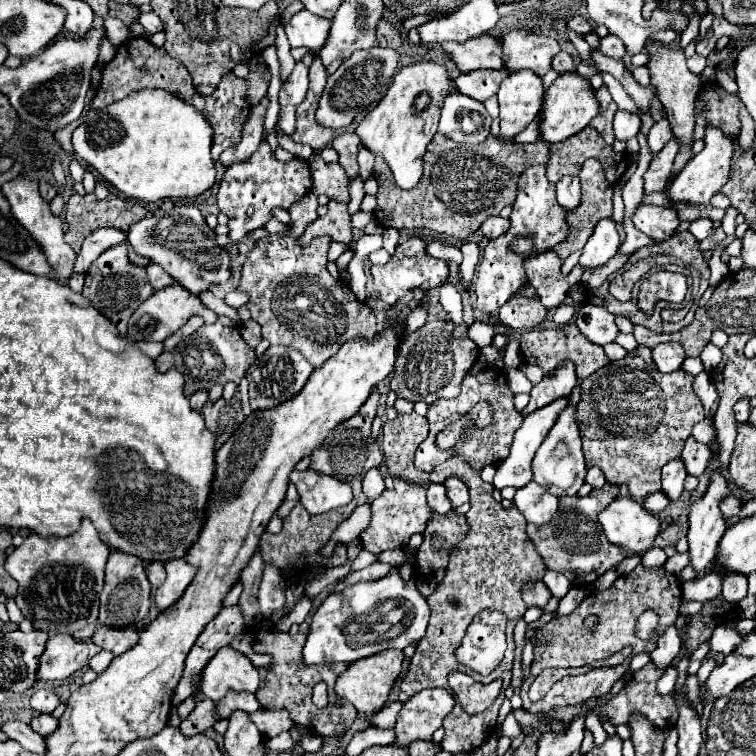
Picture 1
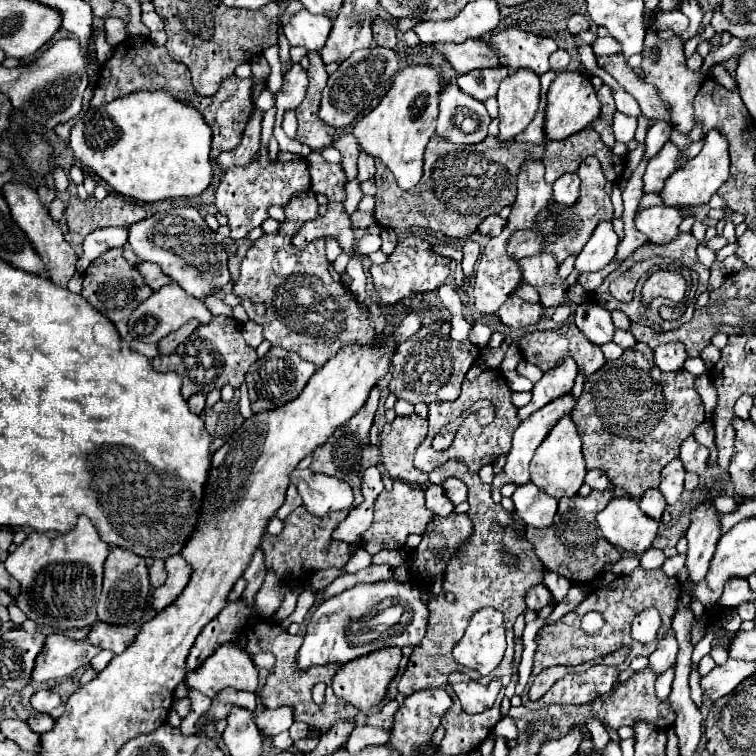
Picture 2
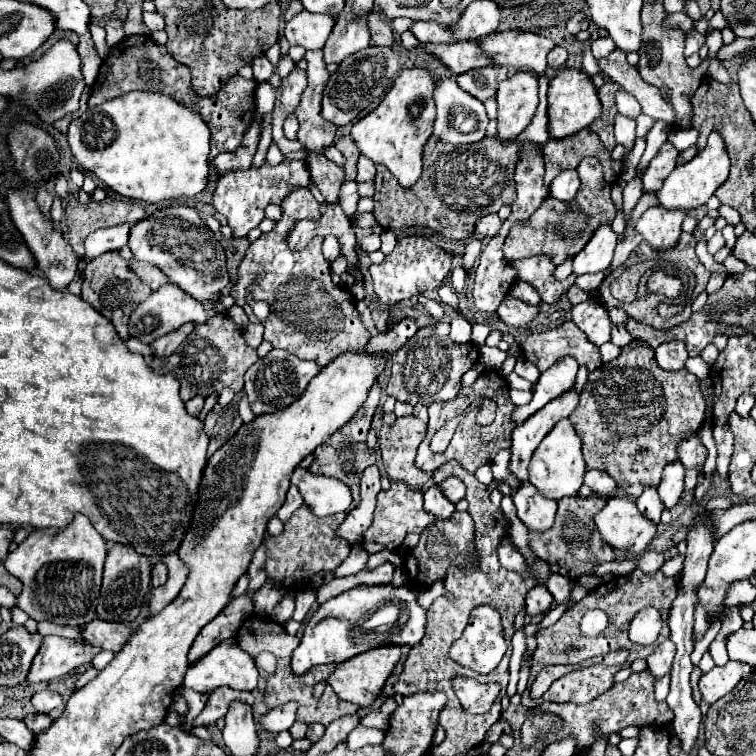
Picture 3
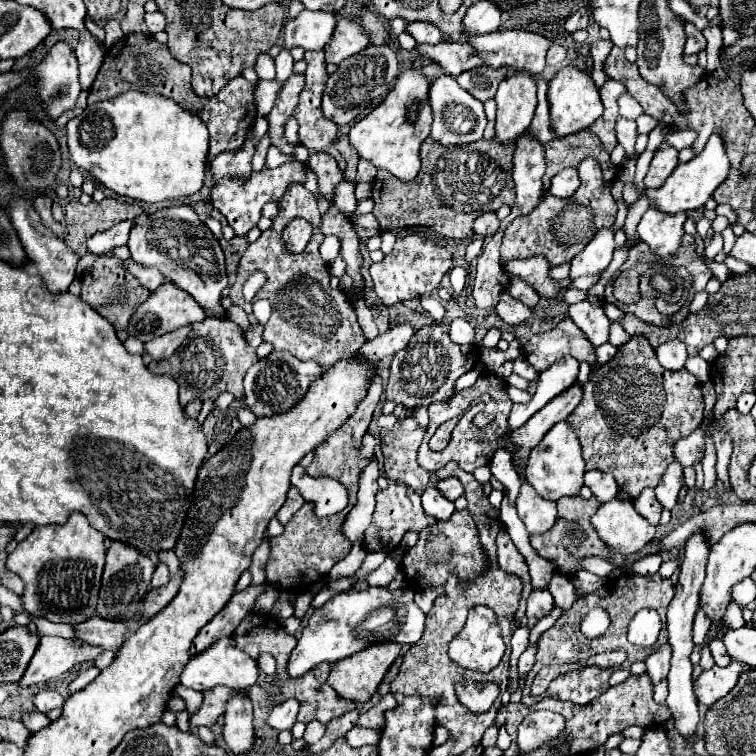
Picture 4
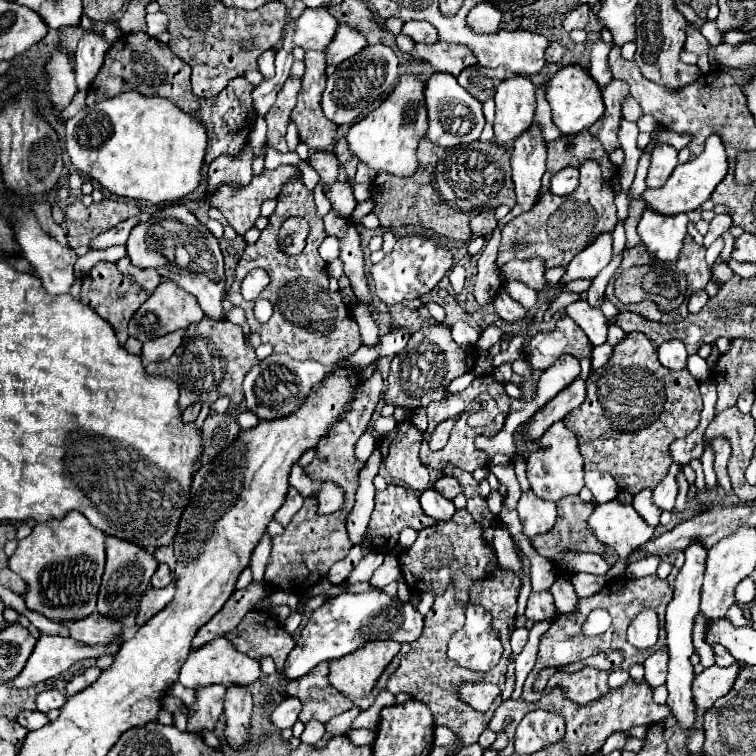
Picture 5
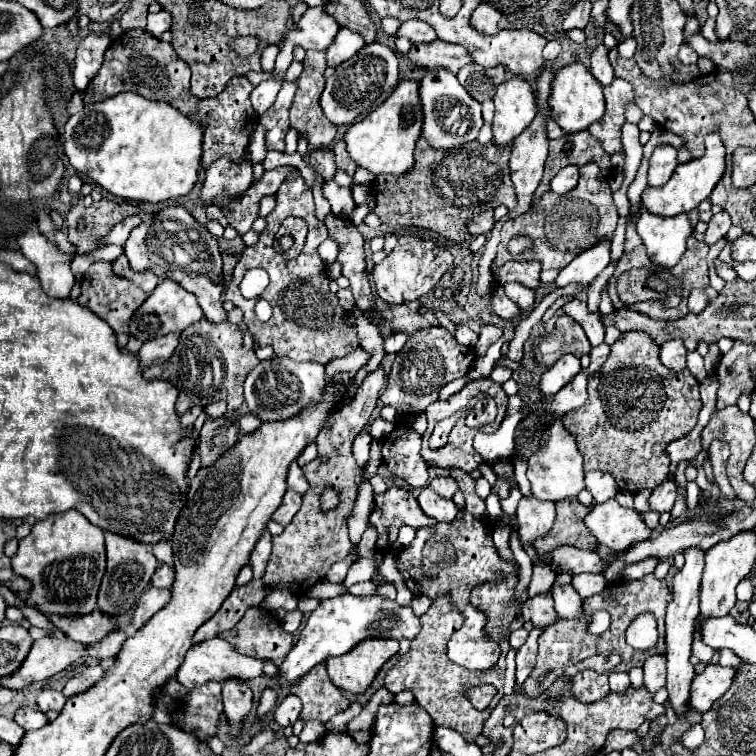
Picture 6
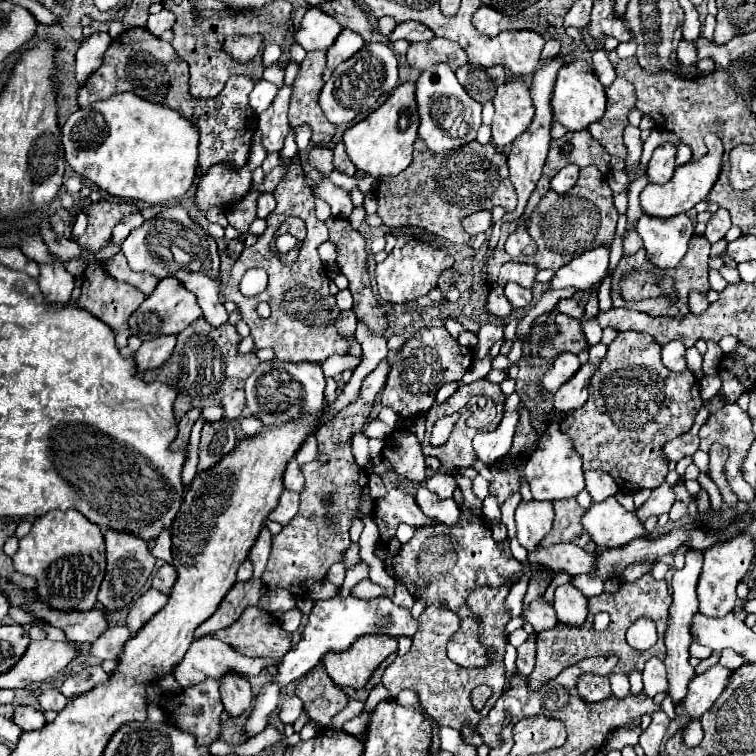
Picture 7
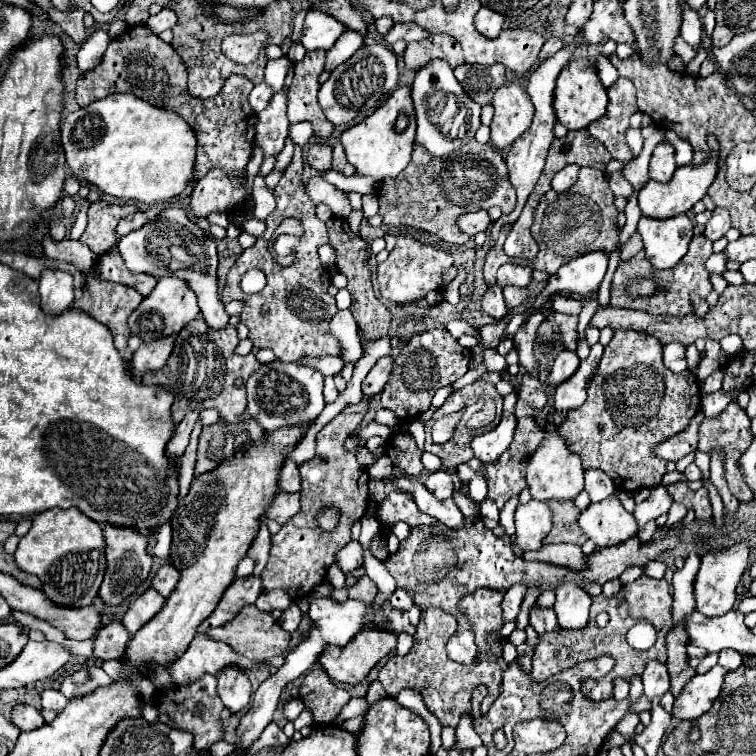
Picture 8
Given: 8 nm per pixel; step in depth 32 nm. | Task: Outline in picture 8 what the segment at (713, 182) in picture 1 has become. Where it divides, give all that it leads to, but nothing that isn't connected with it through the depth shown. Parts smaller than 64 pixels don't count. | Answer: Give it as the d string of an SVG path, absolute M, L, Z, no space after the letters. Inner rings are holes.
M708 136L708 144L710 144L712 154L710 154L708 160L704 160L704 164L680 166L680 168L676 168L672 180L664 182L664 184L648 180L648 184L638 194L638 206L640 206L644 216L650 216L650 218L672 218L672 216L688 212L696 202L700 202L706 196L708 186L714 182L716 172L718 172L718 150L720 150L718 140L714 136Z

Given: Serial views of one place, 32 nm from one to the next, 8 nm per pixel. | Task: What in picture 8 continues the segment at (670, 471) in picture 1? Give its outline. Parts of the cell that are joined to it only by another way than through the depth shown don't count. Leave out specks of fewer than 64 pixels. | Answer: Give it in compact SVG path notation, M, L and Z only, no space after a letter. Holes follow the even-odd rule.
M658 486L658 488L652 490L648 500L644 500L642 504L636 506L634 516L636 516L638 524L644 526L650 518L658 518L660 514L668 512L670 506L672 506L672 494L668 492L666 486Z

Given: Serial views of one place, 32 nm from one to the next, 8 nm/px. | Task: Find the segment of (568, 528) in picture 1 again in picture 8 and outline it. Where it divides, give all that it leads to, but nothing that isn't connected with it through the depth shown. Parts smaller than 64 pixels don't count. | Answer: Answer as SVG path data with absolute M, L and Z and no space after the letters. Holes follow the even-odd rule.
M556 500L556 502L548 502L554 518L552 518L552 530L550 534L544 538L544 544L558 544L558 542L572 542L582 546L588 536L580 530L578 526L578 516L580 516L580 508L576 508L574 500Z

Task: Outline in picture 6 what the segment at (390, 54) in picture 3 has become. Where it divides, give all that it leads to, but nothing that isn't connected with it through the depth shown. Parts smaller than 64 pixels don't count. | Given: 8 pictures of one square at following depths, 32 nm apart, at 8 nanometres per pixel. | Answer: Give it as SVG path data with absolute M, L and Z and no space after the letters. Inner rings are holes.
M380 42L366 44L356 56L352 56L344 64L336 66L334 74L326 80L326 88L322 92L320 106L324 110L324 116L332 124L360 122L392 94L392 90L396 88L398 82L400 82L400 72L398 72L396 52Z

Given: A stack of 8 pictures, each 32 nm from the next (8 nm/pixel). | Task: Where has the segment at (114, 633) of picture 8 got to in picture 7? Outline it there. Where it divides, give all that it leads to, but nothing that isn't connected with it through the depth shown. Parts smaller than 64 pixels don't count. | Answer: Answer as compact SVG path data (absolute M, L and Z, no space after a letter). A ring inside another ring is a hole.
M112 626L108 632L104 632L94 644L92 644L92 656L100 660L116 660L124 648L124 642L130 638L128 628Z

